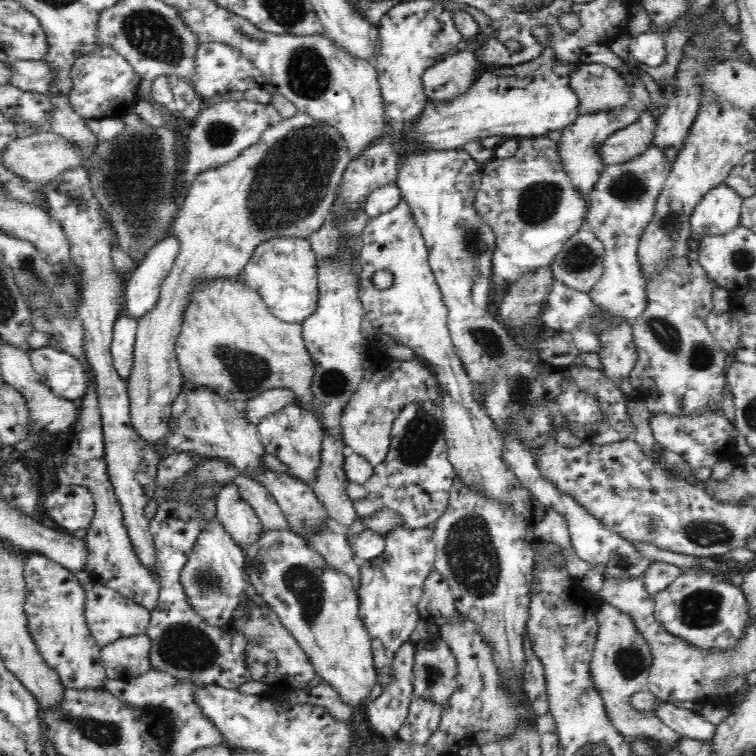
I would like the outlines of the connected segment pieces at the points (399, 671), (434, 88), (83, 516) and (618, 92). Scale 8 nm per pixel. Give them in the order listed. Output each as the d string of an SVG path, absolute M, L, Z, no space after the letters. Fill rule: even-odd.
M409 641L402 644L400 650L394 656L394 660L392 660L392 675L394 675L394 680L388 686L383 687L382 694L375 700L370 701L366 707L369 728L377 737L385 740L394 740L394 738L399 736L400 728L406 723L409 706L414 699L414 695L412 695L412 692L414 692L413 666L417 651L419 651L419 645Z
M466 49L426 68L422 81L427 99L445 103L466 94L478 78L475 77L477 64L475 54Z
M59 485L45 499L46 513L60 531L74 535L77 530L90 528L95 513L90 489L80 485Z
M581 63L572 72L571 88L578 96L578 116L620 108L630 100L624 76L604 63Z

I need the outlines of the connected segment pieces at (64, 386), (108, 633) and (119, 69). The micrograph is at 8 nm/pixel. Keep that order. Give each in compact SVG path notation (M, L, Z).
M48 346L40 349L34 349L30 352L31 363L34 369L40 375L42 382L50 388L50 390L59 397L79 401L86 394L88 386L90 386L90 377L88 377L88 369L78 358L64 352L64 350L56 346Z
M88 582L88 584L82 584L82 587L86 595L84 614L87 626L98 646L103 647L122 638L147 634L151 619L151 612L147 608L101 584Z
M101 45L98 50L80 56L72 65L70 79L74 88L70 92L69 103L76 114L86 119L105 119L117 117L120 119L132 110L137 102L137 94L142 83L138 72L134 72L131 64L111 47Z

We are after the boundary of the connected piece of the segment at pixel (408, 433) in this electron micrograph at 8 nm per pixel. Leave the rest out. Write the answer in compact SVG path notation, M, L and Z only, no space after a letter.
M423 400L406 404L394 419L391 430L391 445L382 465L376 466L370 480L364 484L346 484L348 497L351 498L358 519L376 515L383 509L390 509L400 515L405 528L416 529L433 526L446 512L450 500L450 489L455 474L448 458L445 422L442 407L438 401Z

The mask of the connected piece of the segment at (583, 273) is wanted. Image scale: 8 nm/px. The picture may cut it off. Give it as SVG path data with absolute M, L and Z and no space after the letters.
M585 222L552 262L553 275L566 286L588 293L603 275L605 248Z

